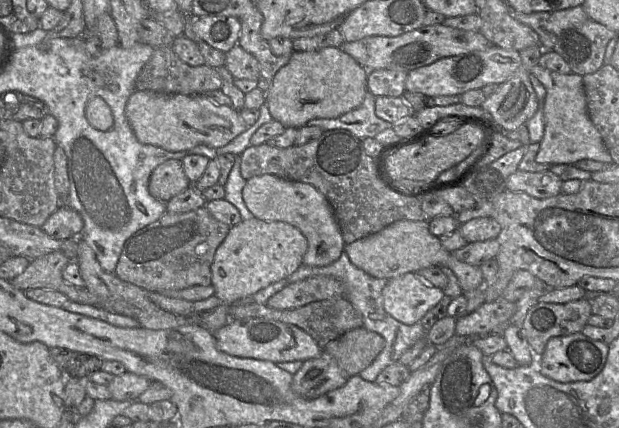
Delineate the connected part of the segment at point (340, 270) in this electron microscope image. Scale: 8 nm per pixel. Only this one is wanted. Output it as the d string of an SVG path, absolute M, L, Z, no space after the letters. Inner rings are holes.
M342 252L341 256L332 264L322 267L301 266L291 274L287 279L289 283L305 280L313 276L330 276L336 278L344 284L345 299L347 299L363 316L363 328L368 331L378 333L385 340L384 349L380 352L372 364L364 369L359 375L366 381L375 382L377 376L387 366L397 362L403 353L421 338L426 337L426 331L420 323L413 325L403 324L392 318L383 307L382 290L388 280L384 278L375 278L359 269L350 261L347 253Z

